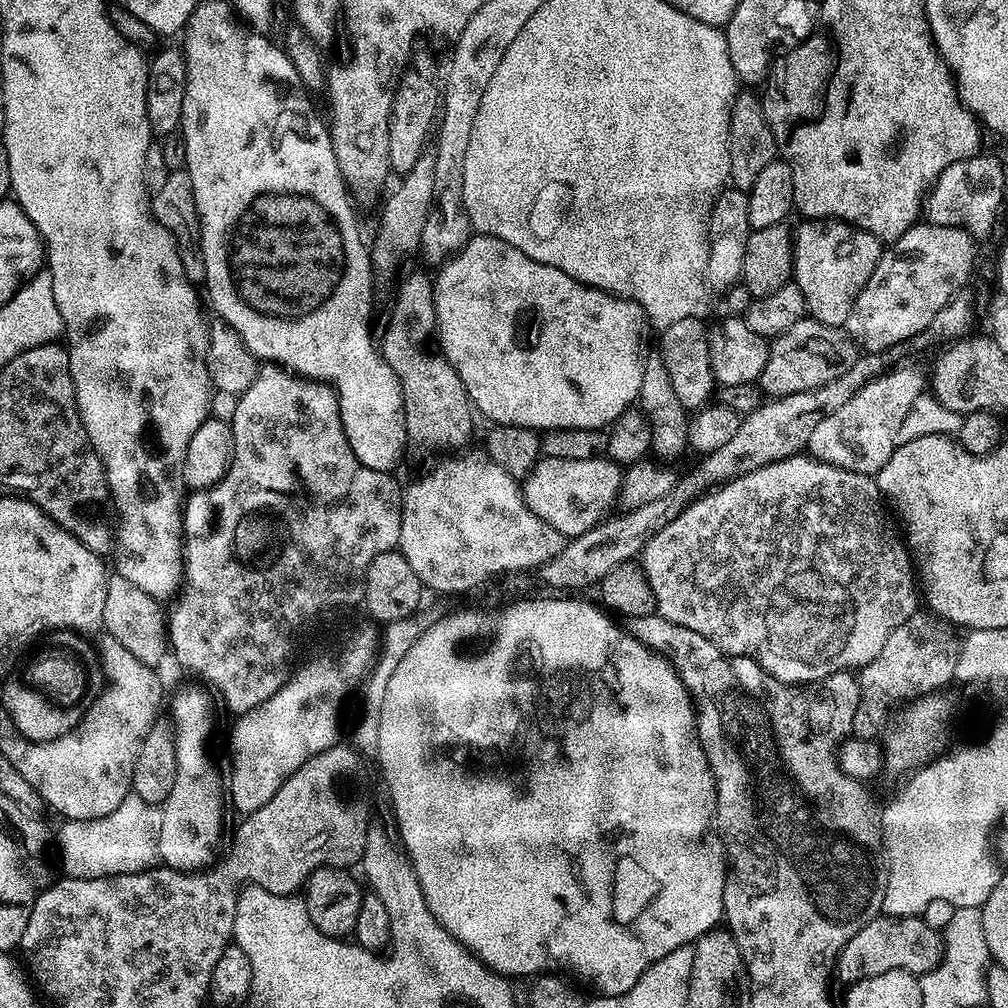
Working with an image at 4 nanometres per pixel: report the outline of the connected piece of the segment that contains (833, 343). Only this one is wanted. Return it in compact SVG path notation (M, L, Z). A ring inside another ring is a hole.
M809 319L807 323L804 320L794 322L790 330L786 330L771 341L766 370L762 370L758 381L759 387L772 398L797 394L802 388L800 379L803 378L804 372L800 367L804 364L804 355L807 352L816 359L816 377L810 380L811 387L820 387L838 378L853 366L858 357L858 345L843 327L824 324L821 320L814 319ZM804 335L812 336L808 348L804 345Z

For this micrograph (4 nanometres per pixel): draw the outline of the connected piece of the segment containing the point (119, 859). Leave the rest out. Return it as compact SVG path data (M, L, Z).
M130 794L114 814L93 820L65 819L58 828L58 864L65 877L102 878L143 872L157 863L164 813L159 807Z

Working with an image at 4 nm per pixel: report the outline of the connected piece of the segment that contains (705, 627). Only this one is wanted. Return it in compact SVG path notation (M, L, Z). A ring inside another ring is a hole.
M799 454L763 465L761 468L750 469L748 473L726 480L712 491L705 492L697 500L693 500L672 522L662 526L662 530L658 530L654 538L650 538L638 557L638 563L644 569L646 578L650 578L650 590L654 590L656 611L659 615L666 617L670 622L678 622L678 626L686 630L694 630L702 634L702 638L710 638L710 642L714 642L714 646L718 646L723 652L728 652L732 656L749 656L783 684L800 686L805 682L822 682L835 672L856 670L861 667L860 639L864 636L864 624L848 616L848 611L851 608L883 606L883 598L868 584L892 583L892 597L888 600L887 627L889 629L894 629L902 622L906 622L906 618L910 618L918 610L918 580L914 575L914 565L908 545L897 521L893 519L890 512L888 517L887 511L889 512L889 509L881 497L880 487L872 476L830 466L826 462L815 460L810 454Z

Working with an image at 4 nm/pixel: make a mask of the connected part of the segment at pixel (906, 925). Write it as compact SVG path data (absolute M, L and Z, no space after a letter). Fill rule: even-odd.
M885 916L866 922L840 955L836 957L834 976L844 986L857 984L859 980L874 978L874 974L886 974L886 970L906 970L917 974L926 973L935 967L944 952L944 941L937 929L926 926L919 916Z

